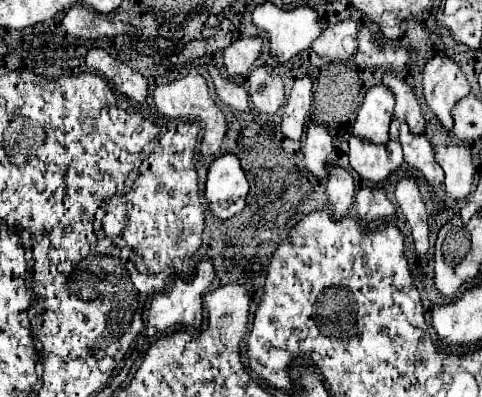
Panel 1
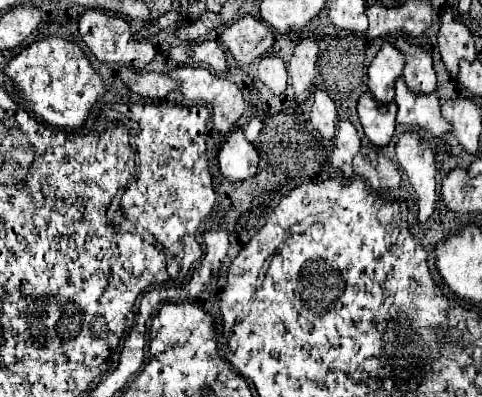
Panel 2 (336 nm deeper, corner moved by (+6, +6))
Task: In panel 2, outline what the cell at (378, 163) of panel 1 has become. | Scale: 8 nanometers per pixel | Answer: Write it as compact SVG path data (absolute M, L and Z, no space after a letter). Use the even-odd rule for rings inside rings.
M365 92L359 98L357 112L359 112L359 122L365 130L365 136L375 146L387 146L395 132L397 104L395 102L379 104L369 92Z

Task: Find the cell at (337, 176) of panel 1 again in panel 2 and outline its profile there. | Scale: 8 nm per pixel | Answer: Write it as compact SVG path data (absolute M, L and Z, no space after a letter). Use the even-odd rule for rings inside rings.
M341 120L337 126L337 136L335 136L335 148L331 154L331 164L346 178L353 175L353 156L360 151L361 136L355 130L355 126L349 120Z

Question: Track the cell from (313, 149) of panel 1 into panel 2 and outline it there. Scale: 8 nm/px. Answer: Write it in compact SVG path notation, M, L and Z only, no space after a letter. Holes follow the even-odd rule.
M315 88L313 100L315 100L311 110L311 122L313 122L313 126L325 138L333 138L335 126L337 126L337 108L335 103L328 93L325 90L321 90L321 88Z

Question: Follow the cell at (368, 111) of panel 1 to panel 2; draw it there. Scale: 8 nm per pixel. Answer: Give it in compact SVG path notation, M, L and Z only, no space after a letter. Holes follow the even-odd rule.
M385 42L369 66L369 92L379 100L389 104L395 96L395 80L403 74L405 58L395 48L395 44Z

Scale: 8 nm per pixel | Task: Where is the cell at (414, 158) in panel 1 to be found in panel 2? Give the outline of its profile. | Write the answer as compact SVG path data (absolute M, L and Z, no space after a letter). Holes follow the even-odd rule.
M403 76L395 82L395 102L399 104L399 110L397 110L397 124L413 124L413 126L419 126L419 128L425 128L429 130L433 136L441 136L445 132L451 130L451 124L441 116L441 102L439 102L439 96L435 92L431 94L415 94L407 88Z

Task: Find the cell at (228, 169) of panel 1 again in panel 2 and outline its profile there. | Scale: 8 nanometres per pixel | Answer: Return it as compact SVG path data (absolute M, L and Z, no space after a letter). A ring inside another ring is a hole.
M233 130L219 152L219 170L229 182L245 180L257 174L257 148L245 138L241 130Z

